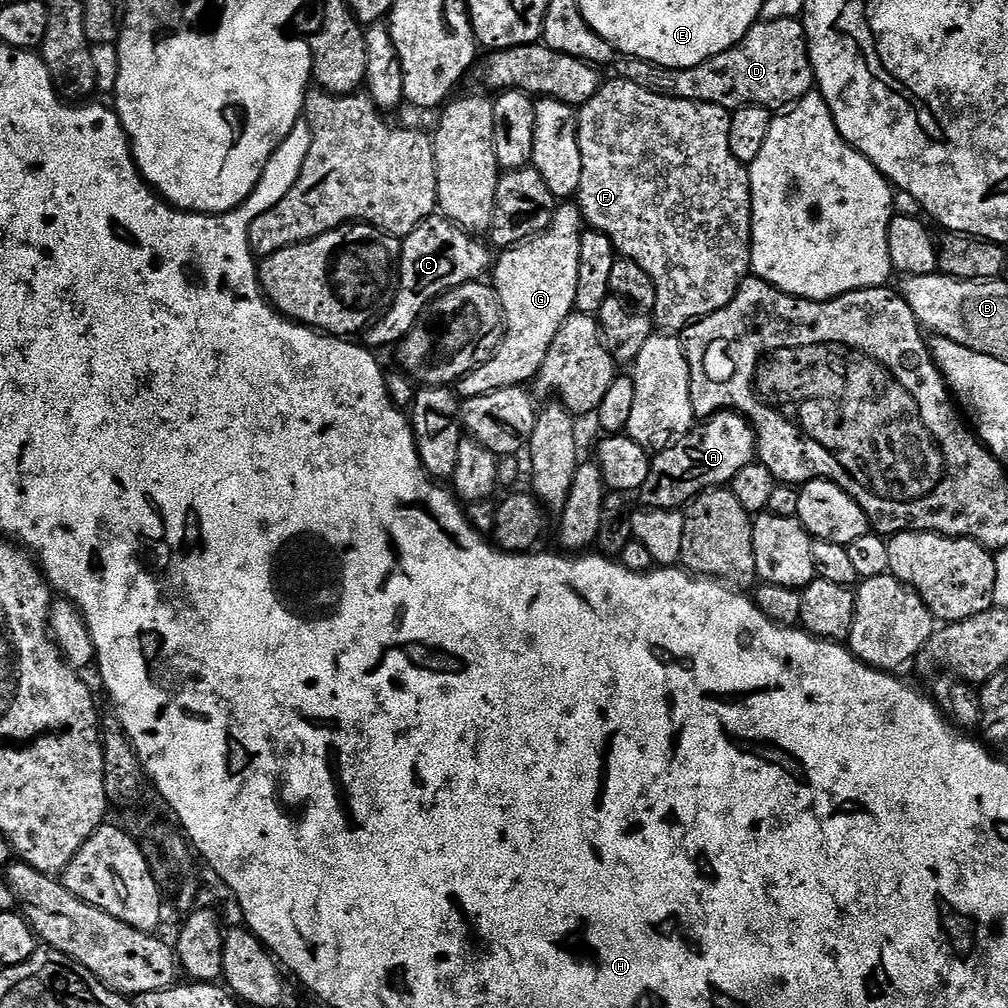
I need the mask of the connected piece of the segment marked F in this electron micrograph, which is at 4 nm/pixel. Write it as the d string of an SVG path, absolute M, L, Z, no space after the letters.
M613 78L605 79L594 98L579 105L578 119L578 138L582 150L582 182L578 193L580 215L591 231L601 232L606 234L606 238L610 238L610 242L623 259L638 262L638 266L642 266L642 270L650 274L656 287L656 305L651 313L655 327L664 334L680 334L688 325L726 307L735 298L741 282L749 275L752 266L752 191L747 167L740 164L730 150L732 117L729 109L717 104L659 96L629 80Z

